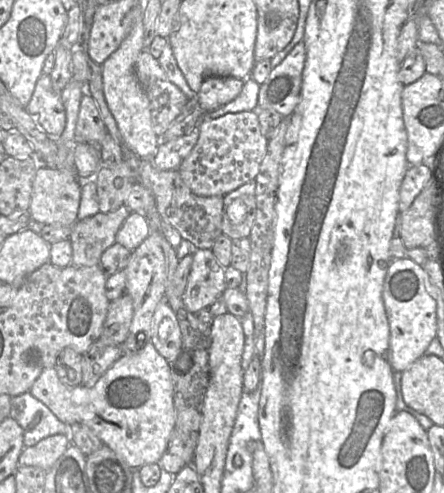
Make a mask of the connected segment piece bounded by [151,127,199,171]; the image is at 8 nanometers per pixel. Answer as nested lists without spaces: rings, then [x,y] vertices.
[[[198,127],[192,132],[170,140],[160,142],[158,148],[151,158],[153,165],[164,171],[175,171],[183,160],[191,153],[199,137]]]

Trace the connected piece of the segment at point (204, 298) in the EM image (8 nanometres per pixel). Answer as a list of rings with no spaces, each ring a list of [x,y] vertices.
[[[196,249],[192,254],[191,269],[182,296],[189,312],[208,308],[227,288],[224,269],[210,249]]]

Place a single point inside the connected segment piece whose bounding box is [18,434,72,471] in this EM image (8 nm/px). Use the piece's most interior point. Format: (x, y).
(44, 454)

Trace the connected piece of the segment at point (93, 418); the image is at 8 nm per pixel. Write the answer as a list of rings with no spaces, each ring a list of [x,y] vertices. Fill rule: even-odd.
[[[151,342],[146,343],[136,354],[122,354],[92,387],[67,386],[60,381],[54,368],[46,368],[29,392],[63,423],[69,425],[80,423],[88,426],[104,445],[113,450],[132,469],[139,469],[146,464],[158,464],[175,429],[173,384],[169,361],[158,353]]]

